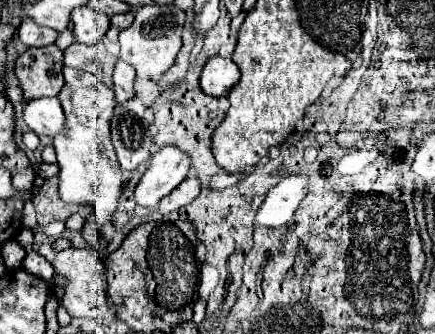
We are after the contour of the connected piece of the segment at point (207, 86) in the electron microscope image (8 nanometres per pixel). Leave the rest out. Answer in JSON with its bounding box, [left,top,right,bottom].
[201,57,239,97]

